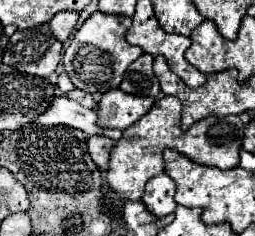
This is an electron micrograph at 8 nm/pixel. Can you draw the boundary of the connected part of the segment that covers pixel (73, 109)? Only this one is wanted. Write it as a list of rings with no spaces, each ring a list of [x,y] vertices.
[[[57,96],[53,100],[53,104],[49,106],[49,112],[45,112],[45,116],[37,118],[39,126],[69,126],[69,128],[77,128],[81,132],[85,132],[87,138],[91,136],[107,136],[111,140],[119,140],[121,138],[121,130],[111,130],[111,128],[103,128],[97,124],[99,114],[95,110],[83,108],[79,102],[69,100],[67,96]]]

